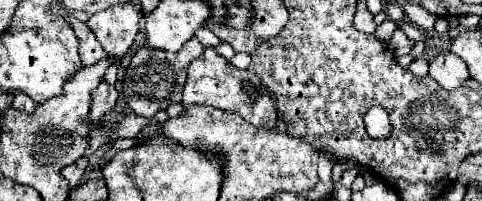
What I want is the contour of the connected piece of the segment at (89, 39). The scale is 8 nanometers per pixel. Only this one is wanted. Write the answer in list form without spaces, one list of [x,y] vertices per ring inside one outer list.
[[[68,17],[68,21],[74,27],[76,37],[80,37],[78,51],[80,51],[82,67],[90,67],[90,65],[94,65],[94,63],[98,63],[98,61],[102,61],[102,59],[108,57],[108,53],[98,45],[94,33],[88,29],[86,23],[82,23],[82,21],[74,19],[74,17]]]

